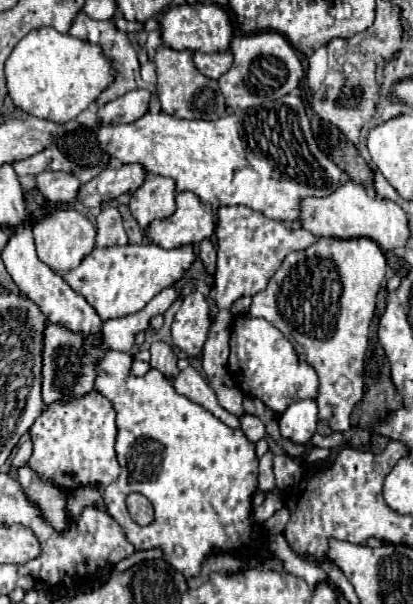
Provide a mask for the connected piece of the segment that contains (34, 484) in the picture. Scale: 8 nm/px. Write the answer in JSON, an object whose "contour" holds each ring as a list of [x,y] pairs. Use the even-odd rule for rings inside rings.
{"contour":[[[21,466],[17,470],[17,480],[25,490],[25,496],[41,510],[41,514],[45,514],[45,520],[53,526],[53,530],[65,530],[65,494],[59,488],[41,482],[41,478],[29,466]]]}

